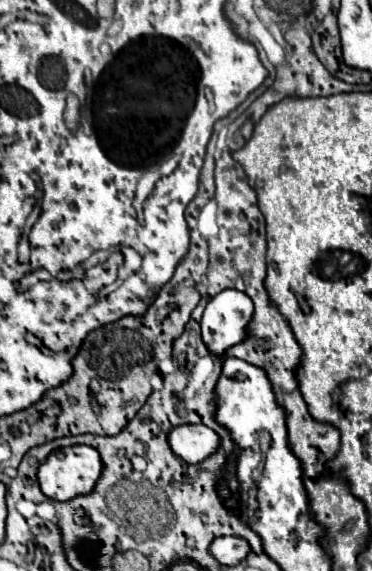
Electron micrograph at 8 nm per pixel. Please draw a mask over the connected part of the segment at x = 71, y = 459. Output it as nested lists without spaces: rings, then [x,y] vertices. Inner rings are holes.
[[[70,446],[70,448],[62,448],[62,450],[52,452],[42,462],[42,466],[38,470],[38,482],[40,482],[42,492],[48,498],[64,502],[64,500],[72,500],[72,498],[82,496],[82,494],[90,494],[102,476],[102,470],[104,470],[104,462],[102,462],[102,456],[96,448],[92,448],[92,446]]]

